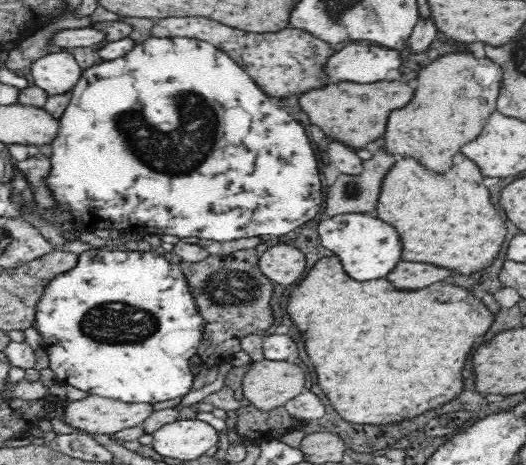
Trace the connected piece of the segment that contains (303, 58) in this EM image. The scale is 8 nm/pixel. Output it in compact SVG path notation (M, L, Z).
M169 17L157 21L151 29L153 37L195 37L199 41L207 41L221 51L229 53L235 63L251 76L251 80L263 91L267 91L273 97L289 97L301 91L307 91L311 87L323 87L327 83L323 65L338 48L329 47L321 39L307 35L299 29L283 29L277 33L245 33L237 31L233 27L215 23L211 19L201 17Z

